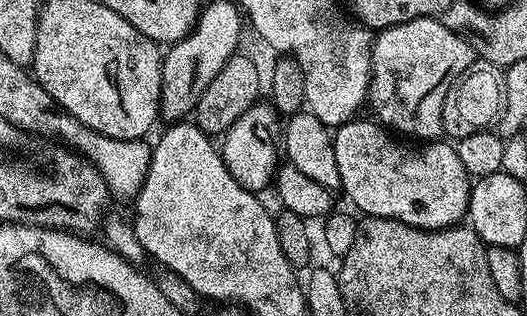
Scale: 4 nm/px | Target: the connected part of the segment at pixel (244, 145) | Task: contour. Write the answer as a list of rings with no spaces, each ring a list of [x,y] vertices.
[[[257,104],[249,108],[249,112],[245,112],[245,116],[241,116],[241,120],[237,120],[237,124],[233,124],[222,135],[221,142],[223,163],[229,168],[233,180],[241,184],[241,188],[260,192],[274,183],[281,165],[281,118],[274,106]]]

